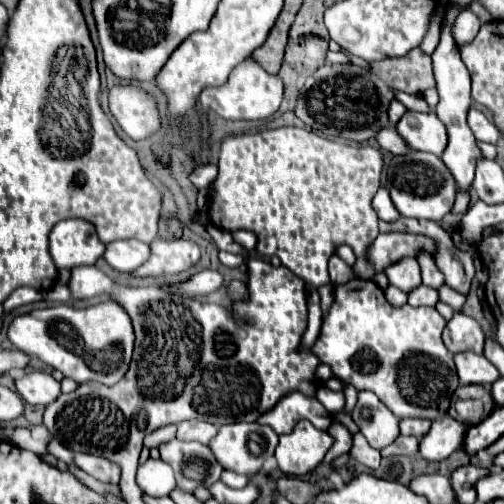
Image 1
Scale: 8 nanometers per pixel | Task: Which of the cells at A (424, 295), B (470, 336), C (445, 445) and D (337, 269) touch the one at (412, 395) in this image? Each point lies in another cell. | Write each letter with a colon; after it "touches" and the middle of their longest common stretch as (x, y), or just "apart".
A: touches (420, 305)
B: touches (444, 343)
C: touches (437, 417)
D: touches (344, 282)

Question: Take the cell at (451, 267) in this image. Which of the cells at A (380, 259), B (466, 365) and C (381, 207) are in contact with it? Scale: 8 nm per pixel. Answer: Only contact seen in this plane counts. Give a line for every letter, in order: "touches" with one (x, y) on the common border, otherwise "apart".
A: touches (419, 234)
B: apart
C: touches (393, 221)

